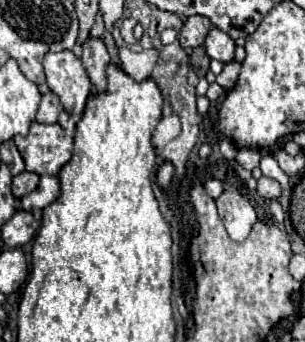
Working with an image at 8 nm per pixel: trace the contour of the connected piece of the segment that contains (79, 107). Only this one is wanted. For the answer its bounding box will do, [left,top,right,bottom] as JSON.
[42,51,92,115]

